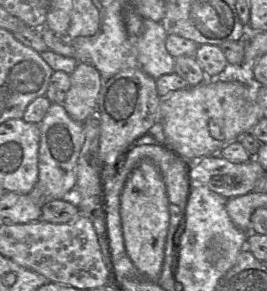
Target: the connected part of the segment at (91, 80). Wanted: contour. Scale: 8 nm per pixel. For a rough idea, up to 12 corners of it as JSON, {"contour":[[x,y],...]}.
{"contour":[[80,62],[62,105],[83,123],[98,109],[101,78]]}

